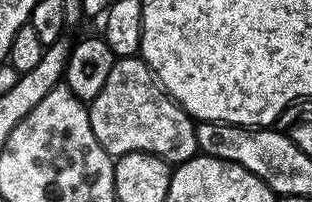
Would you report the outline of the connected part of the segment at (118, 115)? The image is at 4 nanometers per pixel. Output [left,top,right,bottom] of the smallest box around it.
[88,57,199,164]

